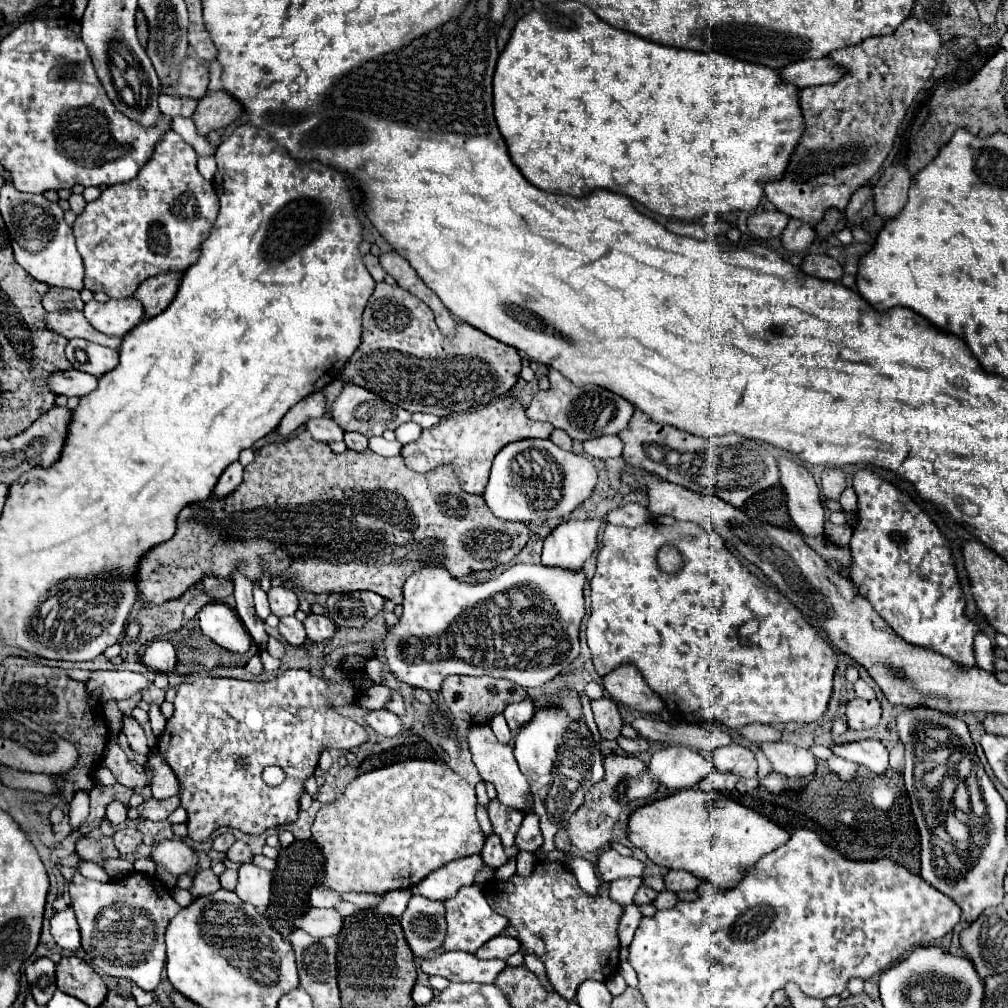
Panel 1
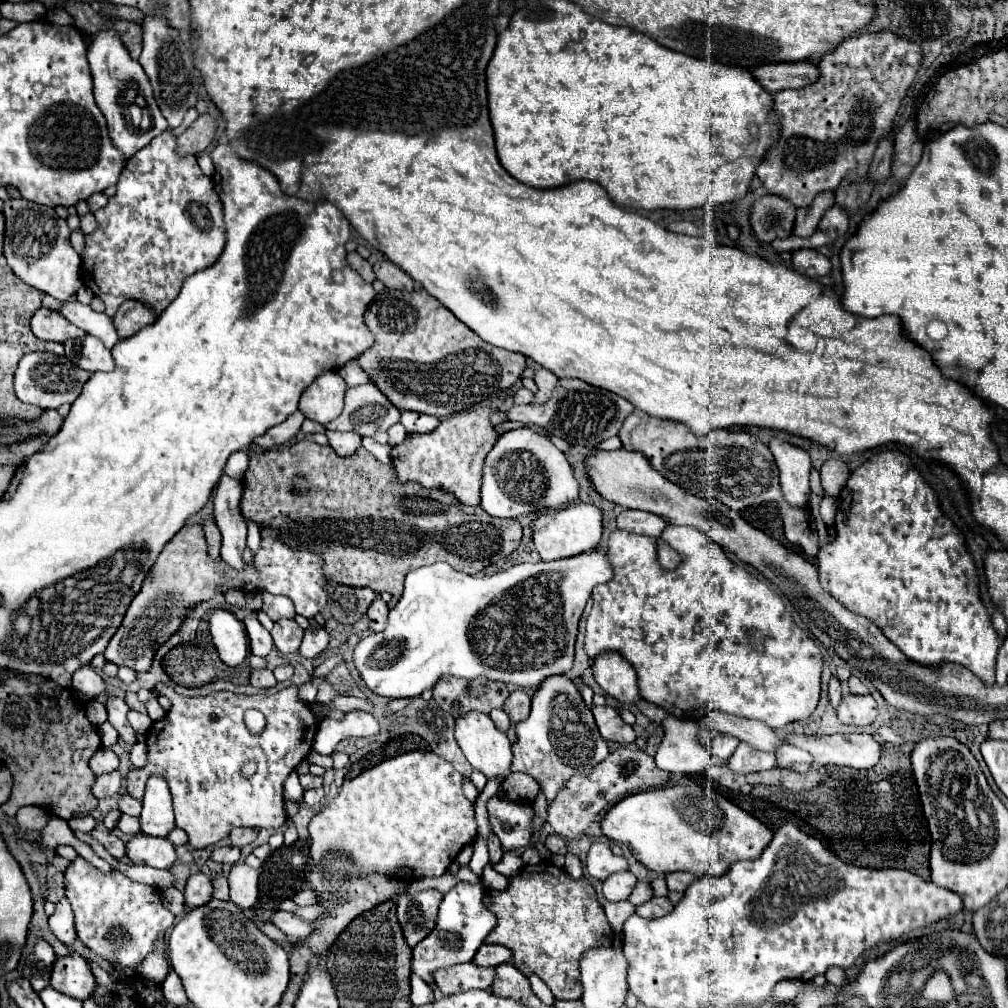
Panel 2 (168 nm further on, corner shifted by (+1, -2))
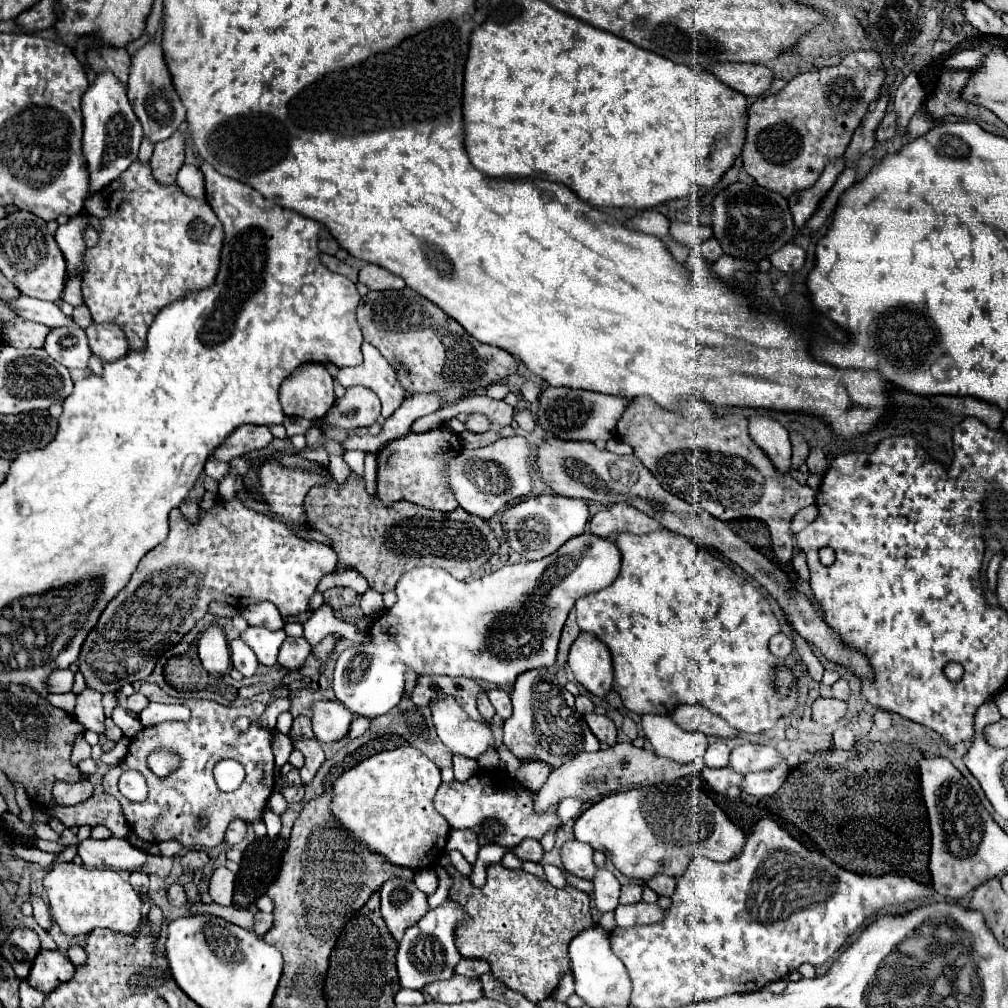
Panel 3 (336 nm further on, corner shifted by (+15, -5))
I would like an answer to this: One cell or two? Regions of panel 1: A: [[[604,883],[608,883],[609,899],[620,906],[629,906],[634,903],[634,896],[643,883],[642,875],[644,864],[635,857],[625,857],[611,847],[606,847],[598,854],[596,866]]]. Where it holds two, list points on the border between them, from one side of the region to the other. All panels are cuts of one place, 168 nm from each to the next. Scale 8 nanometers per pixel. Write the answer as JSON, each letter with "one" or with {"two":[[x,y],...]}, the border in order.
{"A":{"two":[[641,877],[619,877],[608,883]]}}

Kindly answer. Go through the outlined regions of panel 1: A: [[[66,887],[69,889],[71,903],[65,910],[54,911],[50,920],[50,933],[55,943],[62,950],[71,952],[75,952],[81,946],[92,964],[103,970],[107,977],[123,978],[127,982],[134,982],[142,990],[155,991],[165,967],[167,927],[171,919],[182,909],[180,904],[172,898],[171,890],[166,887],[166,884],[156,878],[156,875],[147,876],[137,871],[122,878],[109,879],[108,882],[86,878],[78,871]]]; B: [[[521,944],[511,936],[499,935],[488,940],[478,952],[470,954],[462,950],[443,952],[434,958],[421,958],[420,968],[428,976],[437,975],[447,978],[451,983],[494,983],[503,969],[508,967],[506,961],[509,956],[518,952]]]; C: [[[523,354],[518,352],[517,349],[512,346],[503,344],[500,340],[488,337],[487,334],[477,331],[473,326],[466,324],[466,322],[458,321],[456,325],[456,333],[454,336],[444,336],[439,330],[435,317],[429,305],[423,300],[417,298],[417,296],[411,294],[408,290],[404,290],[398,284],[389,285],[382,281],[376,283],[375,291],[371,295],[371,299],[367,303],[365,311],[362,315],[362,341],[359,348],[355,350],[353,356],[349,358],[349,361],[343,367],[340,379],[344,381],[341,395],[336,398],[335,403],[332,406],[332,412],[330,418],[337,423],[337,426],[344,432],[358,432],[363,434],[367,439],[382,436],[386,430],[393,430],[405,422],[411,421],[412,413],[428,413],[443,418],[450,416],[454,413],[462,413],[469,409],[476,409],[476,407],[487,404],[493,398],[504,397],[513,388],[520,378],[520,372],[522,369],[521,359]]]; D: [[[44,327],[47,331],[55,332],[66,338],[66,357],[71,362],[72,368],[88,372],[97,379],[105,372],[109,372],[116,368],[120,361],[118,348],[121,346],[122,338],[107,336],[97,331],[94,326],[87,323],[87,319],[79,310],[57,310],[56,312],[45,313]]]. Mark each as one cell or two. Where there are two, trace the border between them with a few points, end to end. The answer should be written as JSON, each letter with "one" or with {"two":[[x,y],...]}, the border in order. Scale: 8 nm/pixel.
{"A":{"two":[[71,905],[79,928],[81,945]]},"B":{"two":[[473,954],[483,959],[497,958],[505,961]]},"C":{"two":[[345,382],[357,383],[411,413]]},"D":{"two":[[68,341],[73,337],[81,337],[117,350]]}}

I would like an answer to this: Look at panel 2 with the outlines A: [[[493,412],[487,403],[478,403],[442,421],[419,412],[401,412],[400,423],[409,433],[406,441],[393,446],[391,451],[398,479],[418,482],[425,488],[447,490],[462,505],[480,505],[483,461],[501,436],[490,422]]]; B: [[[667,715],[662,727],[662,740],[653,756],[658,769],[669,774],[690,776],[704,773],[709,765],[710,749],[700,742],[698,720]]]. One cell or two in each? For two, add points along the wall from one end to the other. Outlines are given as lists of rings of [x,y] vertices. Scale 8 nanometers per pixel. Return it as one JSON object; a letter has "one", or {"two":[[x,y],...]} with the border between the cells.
{"A":{"two":[[440,420],[437,426],[427,432],[409,433]]},"B":"one"}

